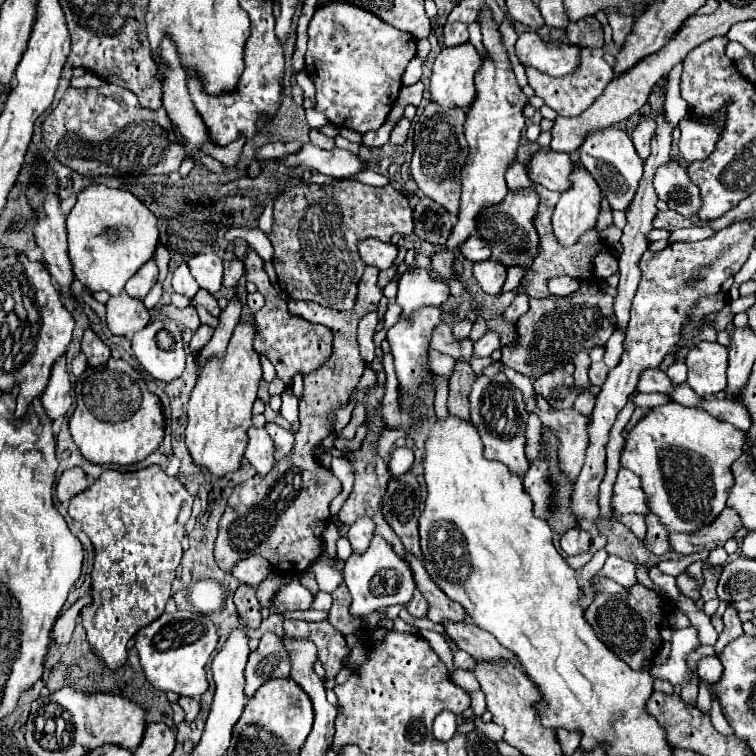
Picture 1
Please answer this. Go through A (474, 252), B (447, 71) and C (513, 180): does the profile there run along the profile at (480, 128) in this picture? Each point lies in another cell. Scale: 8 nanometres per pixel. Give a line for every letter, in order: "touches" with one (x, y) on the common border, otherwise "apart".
A: touches (464, 240)
B: touches (475, 85)
C: touches (504, 172)

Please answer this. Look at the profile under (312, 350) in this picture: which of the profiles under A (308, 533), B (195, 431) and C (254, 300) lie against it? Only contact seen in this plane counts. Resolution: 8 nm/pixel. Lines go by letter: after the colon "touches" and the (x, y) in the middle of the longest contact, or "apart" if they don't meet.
A: touches (314, 323)
B: touches (255, 335)
C: touches (264, 302)

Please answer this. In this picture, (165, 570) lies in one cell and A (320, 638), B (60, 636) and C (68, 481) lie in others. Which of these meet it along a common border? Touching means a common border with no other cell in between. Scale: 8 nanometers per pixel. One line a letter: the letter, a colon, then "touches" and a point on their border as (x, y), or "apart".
A: apart
B: touches (87, 606)
C: touches (78, 493)

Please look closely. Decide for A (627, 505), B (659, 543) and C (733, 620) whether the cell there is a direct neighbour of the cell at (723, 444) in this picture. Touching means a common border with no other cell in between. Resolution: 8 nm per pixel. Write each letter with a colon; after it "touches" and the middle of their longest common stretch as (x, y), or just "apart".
A: touches (640, 486)
B: touches (659, 521)
C: apart

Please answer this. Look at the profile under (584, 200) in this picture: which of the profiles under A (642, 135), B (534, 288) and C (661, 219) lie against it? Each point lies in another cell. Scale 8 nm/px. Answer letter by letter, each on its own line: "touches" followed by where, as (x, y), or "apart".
A: apart
B: touches (554, 232)
C: apart

